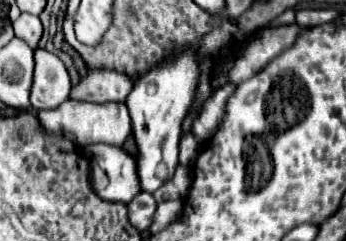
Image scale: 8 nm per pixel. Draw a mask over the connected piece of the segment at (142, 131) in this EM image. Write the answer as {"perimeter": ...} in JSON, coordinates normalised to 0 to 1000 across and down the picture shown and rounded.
{"perimeter":[[[535,203],[500,245],[471,253],[442,278],[408,328],[390,336],[379,386],[367,394],[367,444],[384,494],[384,560],[402,610],[396,651],[396,718],[408,743],[413,793],[454,793],[471,759],[483,759],[506,693],[517,685],[517,585],[523,585],[523,502],[540,477],[552,419],[564,402],[564,369],[581,320],[581,270],[569,203]]]}

